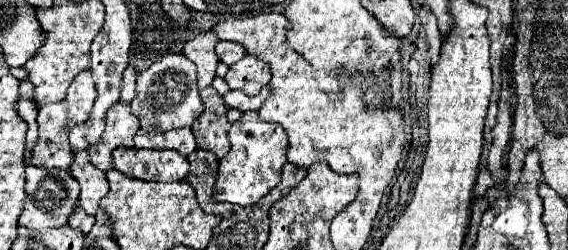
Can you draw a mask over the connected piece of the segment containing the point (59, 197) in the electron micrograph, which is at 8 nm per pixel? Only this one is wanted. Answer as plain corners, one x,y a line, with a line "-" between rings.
20,99
18,105
20,117
28,123
26,131
26,149
24,149
24,165
26,165
26,203
24,203
24,213
20,215
20,225
32,229
32,231
42,231
50,227
62,227
68,223
68,217
74,213
78,207
78,197
80,197
80,185
78,181
62,169
40,169
30,163
32,159
32,147
38,141
38,125
36,125
36,113
38,109
34,105
28,105
28,101

